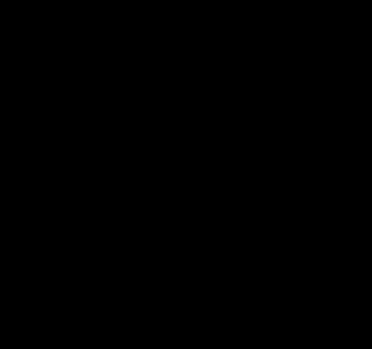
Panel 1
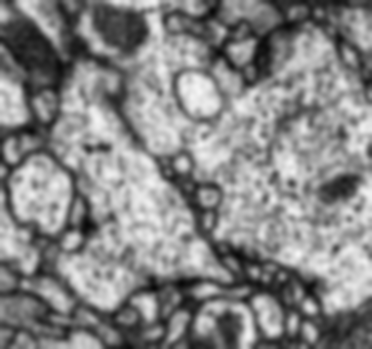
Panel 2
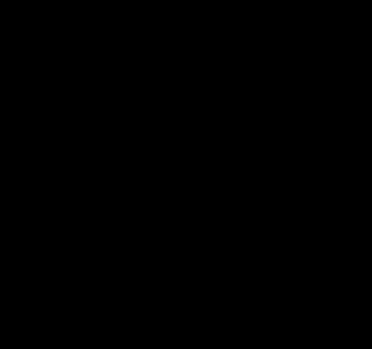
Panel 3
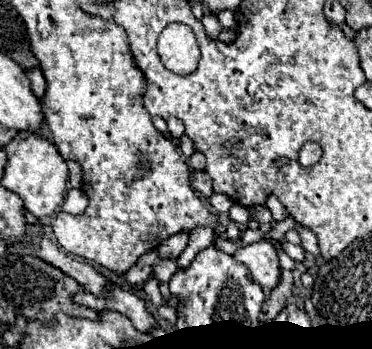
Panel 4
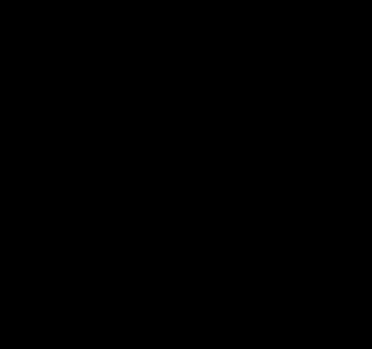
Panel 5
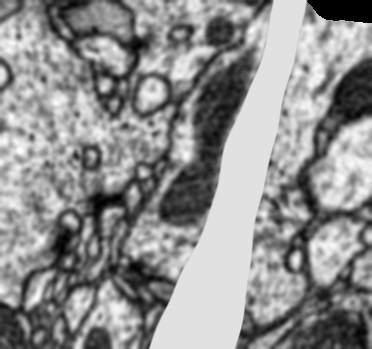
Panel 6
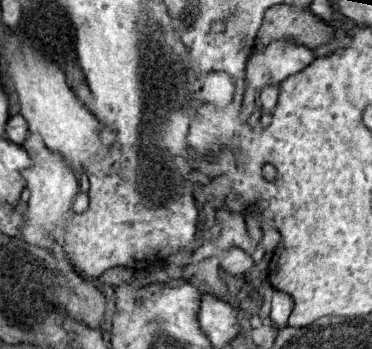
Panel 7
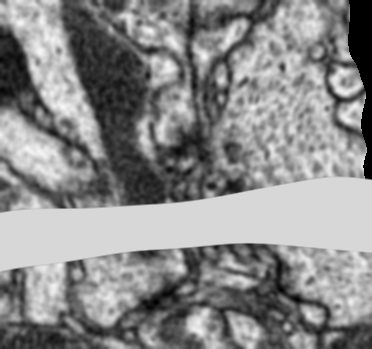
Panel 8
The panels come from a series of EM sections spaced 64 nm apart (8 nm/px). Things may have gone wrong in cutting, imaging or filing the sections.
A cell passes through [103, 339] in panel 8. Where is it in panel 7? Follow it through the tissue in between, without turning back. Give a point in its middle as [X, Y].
[93, 308]

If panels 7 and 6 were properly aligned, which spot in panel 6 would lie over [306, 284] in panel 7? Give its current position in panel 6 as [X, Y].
[19, 258]

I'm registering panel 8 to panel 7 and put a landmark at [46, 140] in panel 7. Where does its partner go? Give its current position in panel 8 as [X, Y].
[13, 166]

